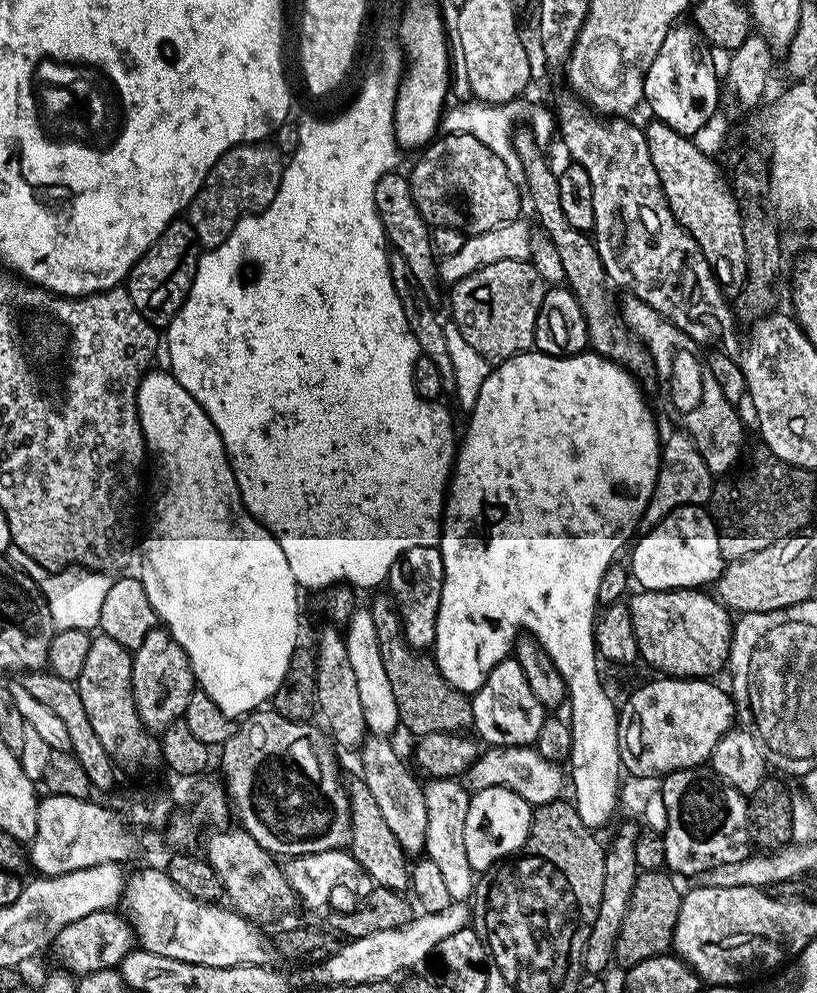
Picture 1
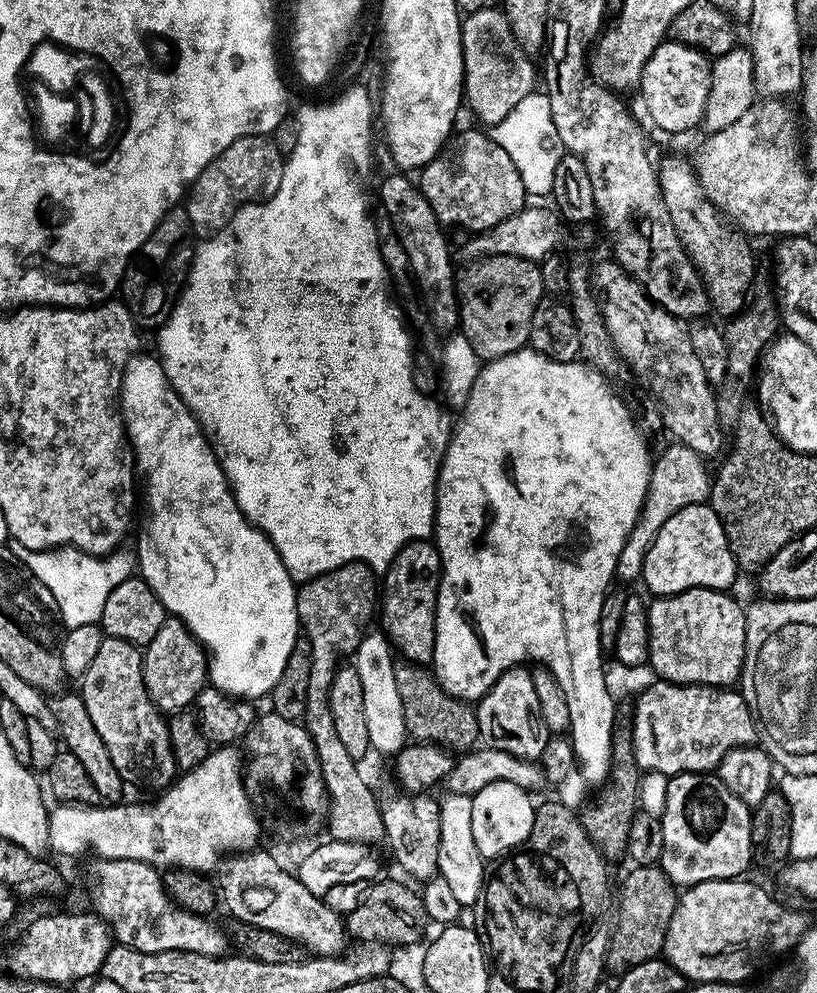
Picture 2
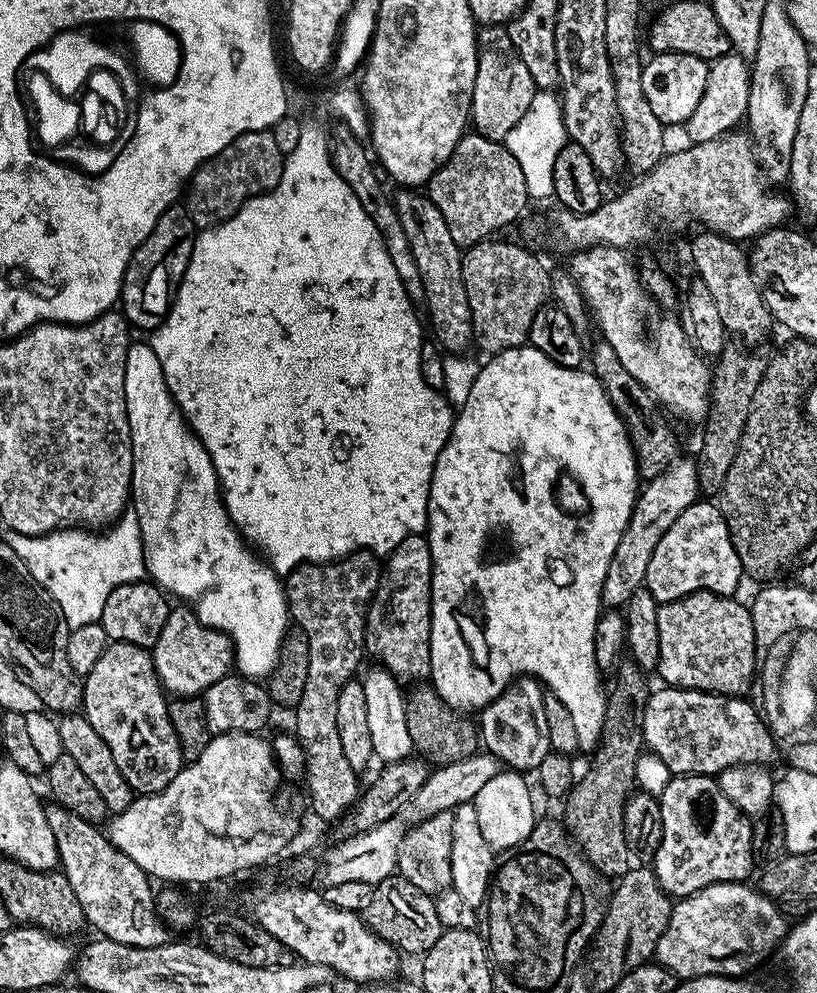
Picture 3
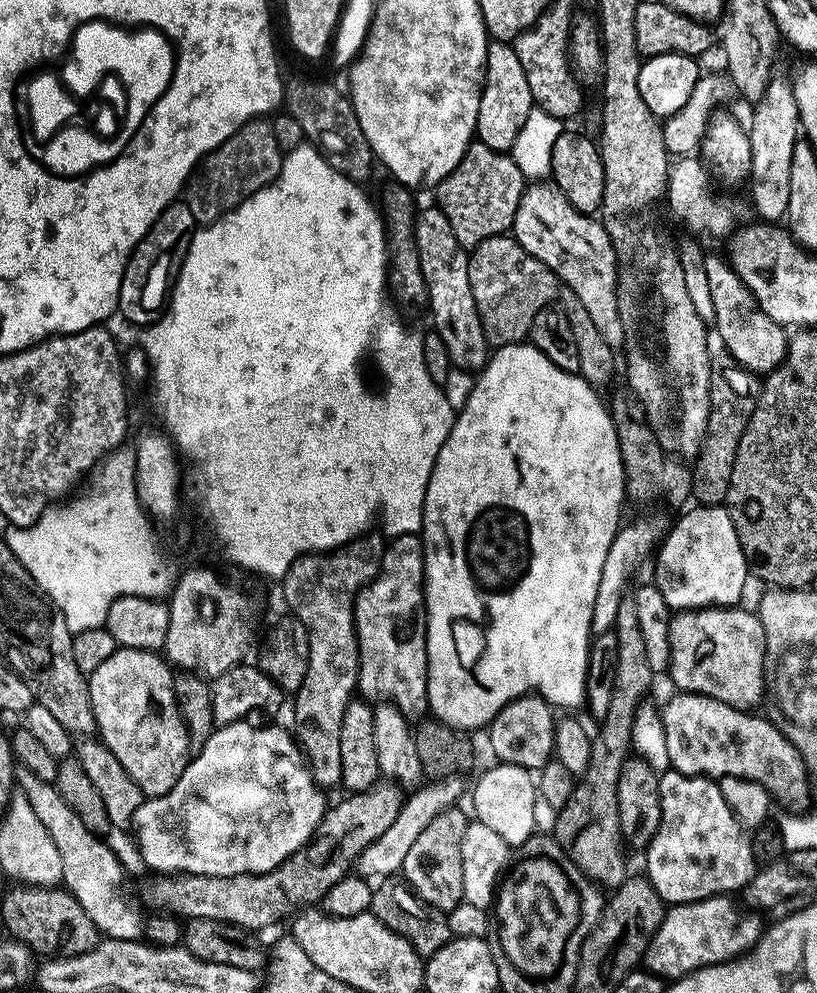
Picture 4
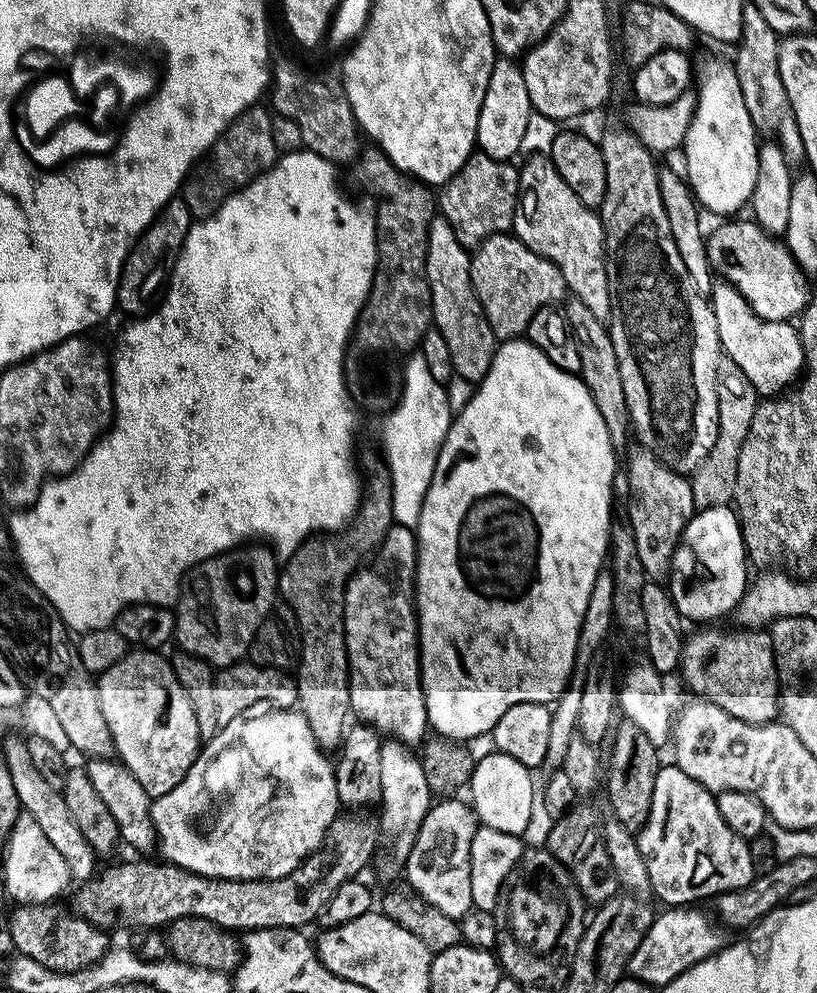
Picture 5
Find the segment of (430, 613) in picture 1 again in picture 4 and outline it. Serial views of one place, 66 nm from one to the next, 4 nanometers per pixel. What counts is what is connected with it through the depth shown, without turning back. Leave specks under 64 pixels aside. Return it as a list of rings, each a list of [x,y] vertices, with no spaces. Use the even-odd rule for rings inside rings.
[[[417,533],[391,537],[380,573],[356,594],[354,626],[360,659],[356,683],[359,695],[369,702],[392,704],[410,722],[419,721],[429,706],[424,542]]]

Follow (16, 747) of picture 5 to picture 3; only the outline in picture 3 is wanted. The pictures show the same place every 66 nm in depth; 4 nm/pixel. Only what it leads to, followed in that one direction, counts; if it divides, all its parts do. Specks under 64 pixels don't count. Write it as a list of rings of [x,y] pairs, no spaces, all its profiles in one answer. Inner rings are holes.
[[[52,802],[45,807],[46,822],[54,834],[54,842],[58,846],[59,867],[66,878],[70,880],[71,889],[75,897],[81,902],[86,921],[97,928],[99,935],[114,942],[122,942],[126,946],[135,948],[153,948],[169,943],[170,929],[161,923],[159,914],[155,912],[154,884],[150,877],[140,869],[138,862],[134,862],[126,854],[116,851],[111,840],[97,825],[78,818],[70,810],[61,808]]]

